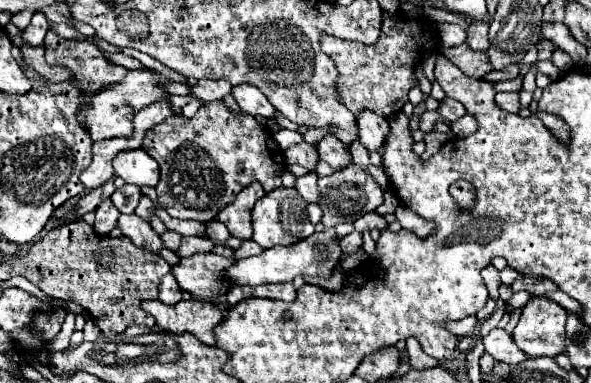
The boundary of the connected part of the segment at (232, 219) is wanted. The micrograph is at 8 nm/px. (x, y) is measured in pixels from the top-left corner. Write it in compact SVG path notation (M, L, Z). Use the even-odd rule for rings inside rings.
M251 183L251 187L243 189L237 197L235 203L231 203L231 207L223 209L217 217L217 221L225 223L229 233L233 237L239 237L243 241L253 237L253 225L251 225L251 213L255 203L265 195L263 187L259 187L257 183Z

